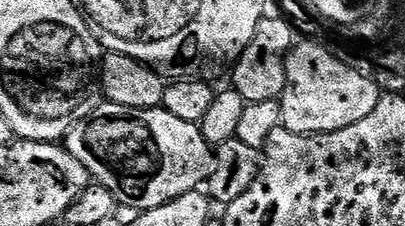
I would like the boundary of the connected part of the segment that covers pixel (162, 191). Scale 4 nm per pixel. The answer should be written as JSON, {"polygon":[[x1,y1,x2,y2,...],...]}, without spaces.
{"polygon":[[101,102,91,116,72,125,66,137,66,147,95,183,106,186,117,197,124,199,125,196,130,203,137,204,140,210,166,206,174,202,174,198,197,191,207,181,210,171,210,145,200,133,199,124,182,122,182,118,174,118,174,114,162,106,131,108]]}

